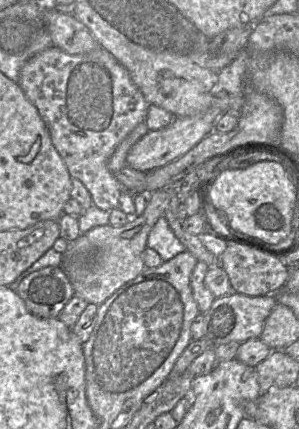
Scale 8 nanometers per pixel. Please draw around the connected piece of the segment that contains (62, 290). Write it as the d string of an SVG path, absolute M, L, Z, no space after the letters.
M48 266L27 275L16 292L27 309L39 318L57 318L74 296L73 287L61 266Z

